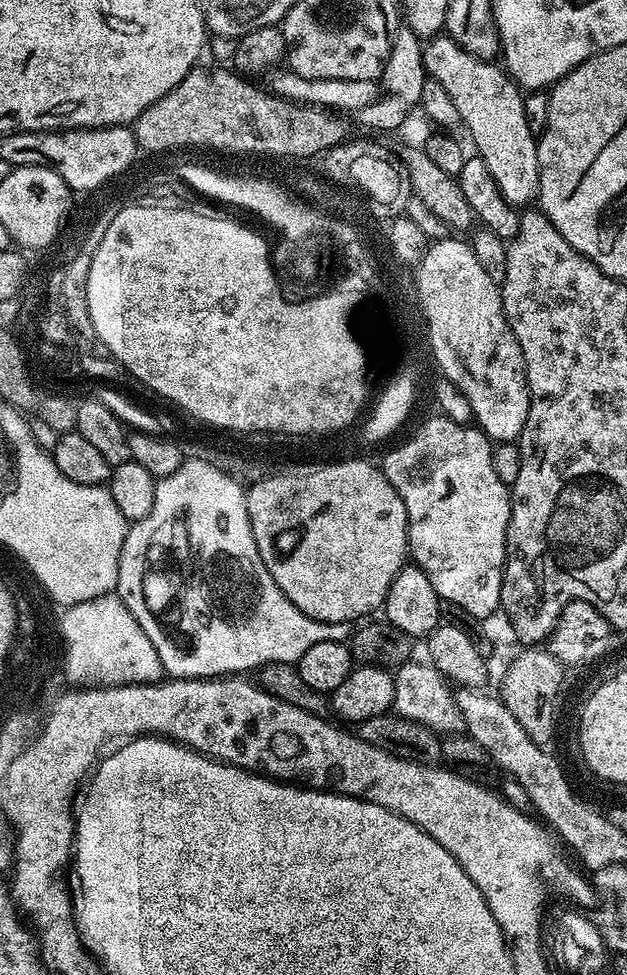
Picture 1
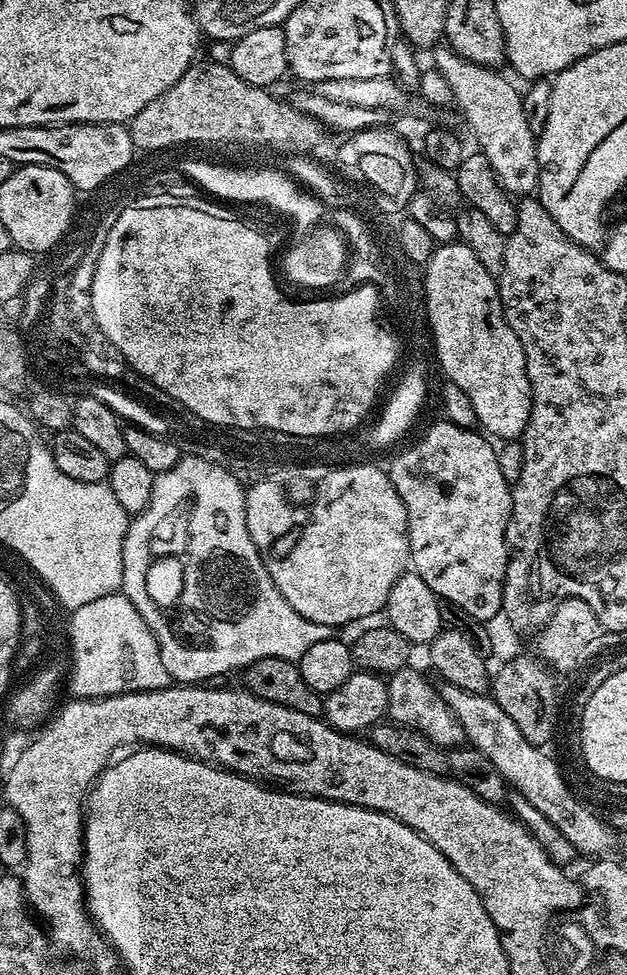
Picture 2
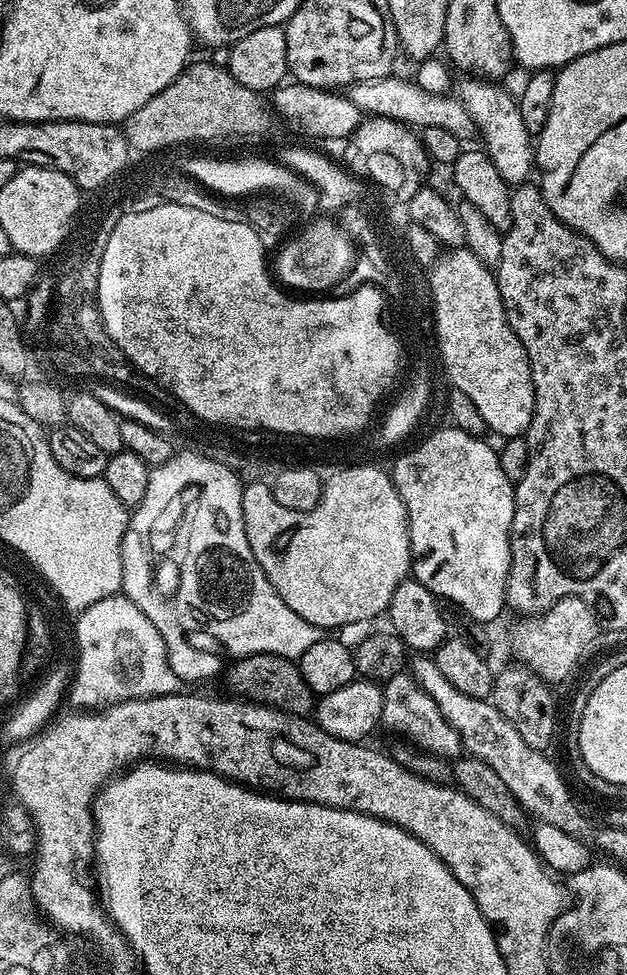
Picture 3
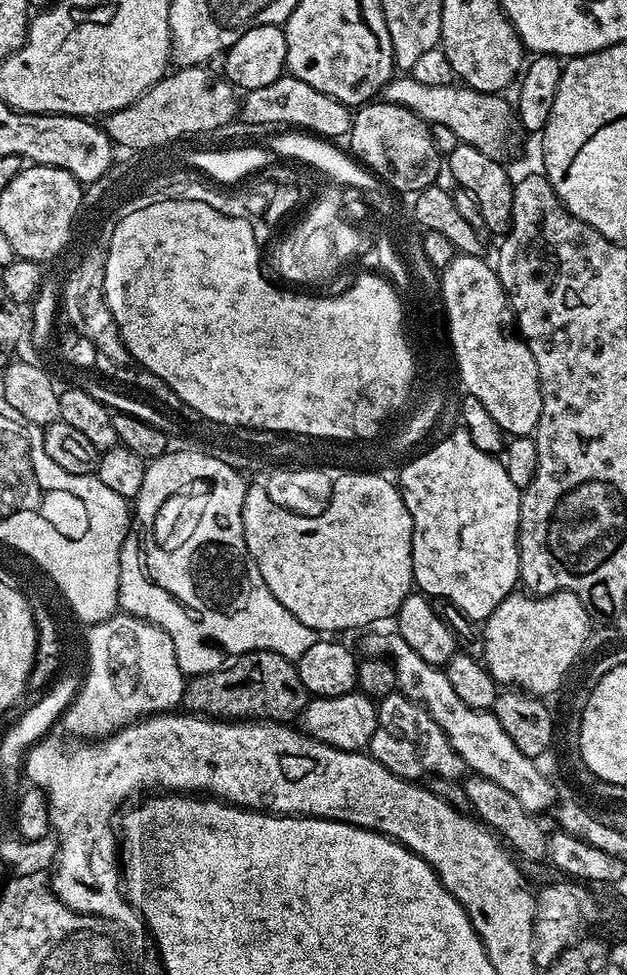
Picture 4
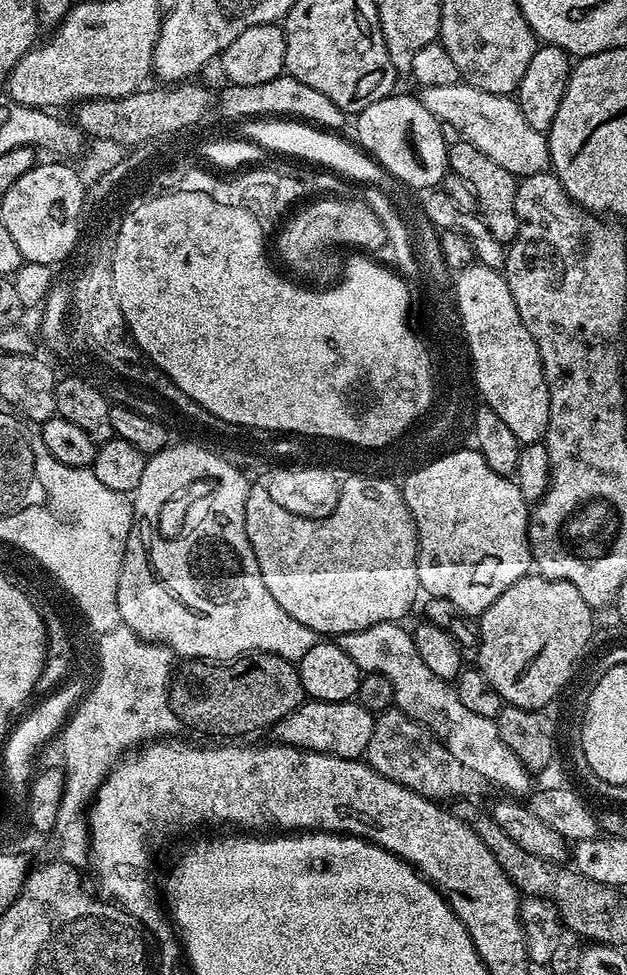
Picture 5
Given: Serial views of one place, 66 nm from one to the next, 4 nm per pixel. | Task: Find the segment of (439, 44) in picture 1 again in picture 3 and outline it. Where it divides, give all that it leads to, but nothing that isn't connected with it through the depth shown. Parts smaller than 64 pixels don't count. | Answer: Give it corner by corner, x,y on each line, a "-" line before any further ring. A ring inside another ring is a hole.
479,78
465,79
465,84
458,88
458,99
464,103
468,115
475,127
480,128
480,136
484,139
483,151
494,162
498,174
509,186
523,184
529,179
528,171
534,168
534,140
526,130
526,122
522,122
520,105
499,83

